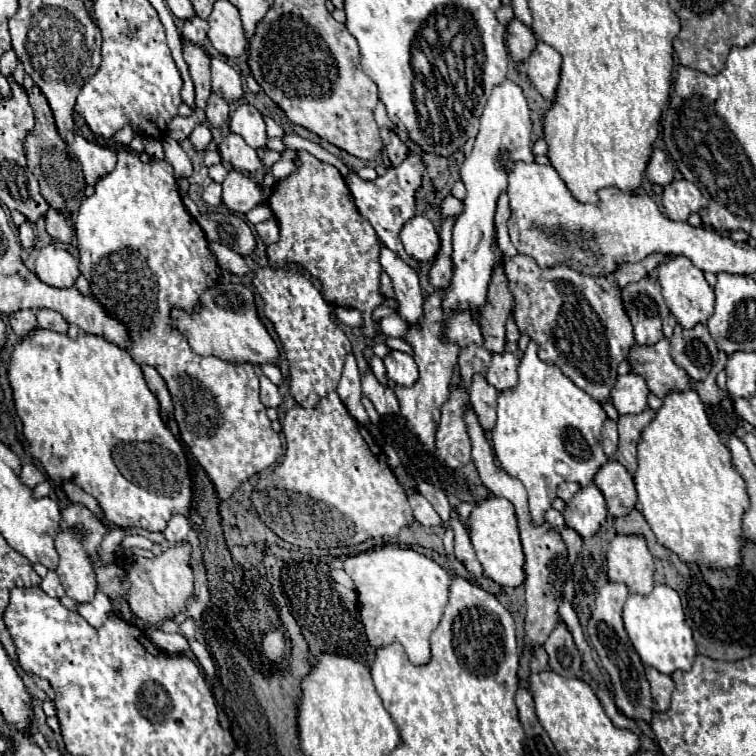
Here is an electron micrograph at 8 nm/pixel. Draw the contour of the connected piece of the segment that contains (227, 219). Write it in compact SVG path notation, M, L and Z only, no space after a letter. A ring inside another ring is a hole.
M211 213L199 215L197 223L205 231L207 237L213 237L221 245L227 245L235 253L247 257L255 251L255 235L251 233L245 219L229 213Z

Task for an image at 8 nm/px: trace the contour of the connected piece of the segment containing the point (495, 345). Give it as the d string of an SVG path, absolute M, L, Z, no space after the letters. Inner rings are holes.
M497 265L491 275L487 305L481 317L481 329L485 337L485 345L493 353L505 351L505 321L511 309L511 293L507 287L507 277L503 269Z

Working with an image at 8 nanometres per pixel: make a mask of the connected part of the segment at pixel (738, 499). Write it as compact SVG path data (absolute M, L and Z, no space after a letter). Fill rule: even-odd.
M669 391L663 397L663 407L657 411L649 427L641 433L641 441L637 445L637 461L639 467L633 475L633 481L639 497L639 511L651 525L657 541L677 553L683 561L695 561L711 567L739 565L739 549L745 543L741 517L743 509L747 509L747 489L731 465L731 453L727 453L725 443L711 427L705 405L697 391Z

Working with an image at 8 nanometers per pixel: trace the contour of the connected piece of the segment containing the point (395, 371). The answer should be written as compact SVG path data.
M391 351L385 359L385 369L387 369L387 377L397 383L397 385L413 385L419 377L415 359L409 353L401 353L401 351Z

